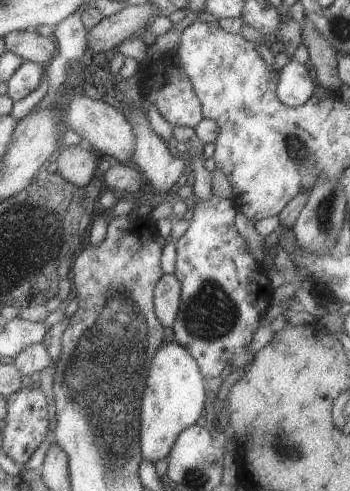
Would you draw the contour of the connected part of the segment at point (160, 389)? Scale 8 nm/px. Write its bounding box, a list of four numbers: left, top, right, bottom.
[140,342,205,464]

